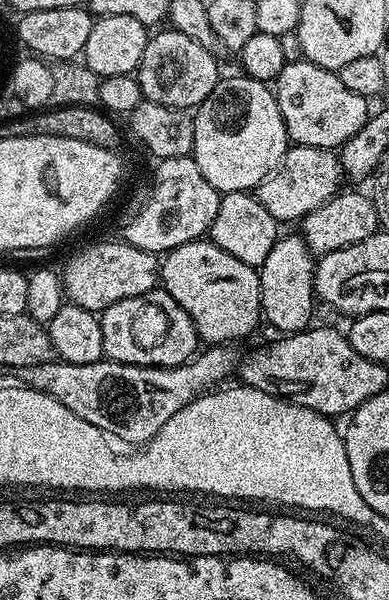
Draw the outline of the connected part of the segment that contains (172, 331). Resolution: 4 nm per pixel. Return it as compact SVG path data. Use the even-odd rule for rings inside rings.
M162 290L113 302L113 306L106 308L99 316L99 325L104 357L133 366L176 368L192 359L201 344L189 314L185 314L185 310L173 302L171 295Z

